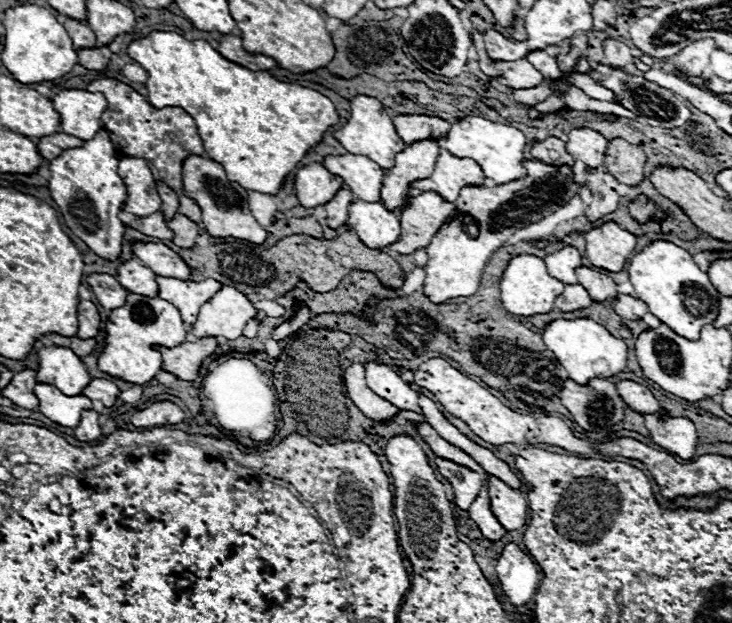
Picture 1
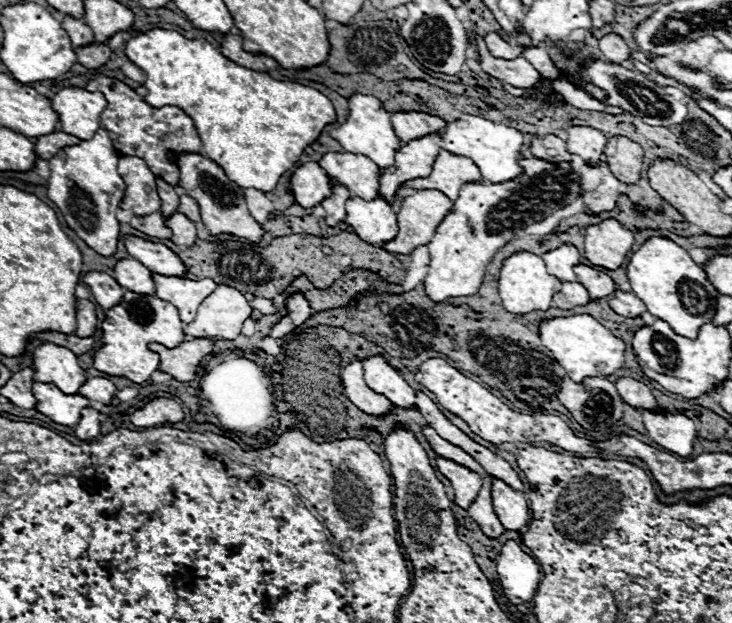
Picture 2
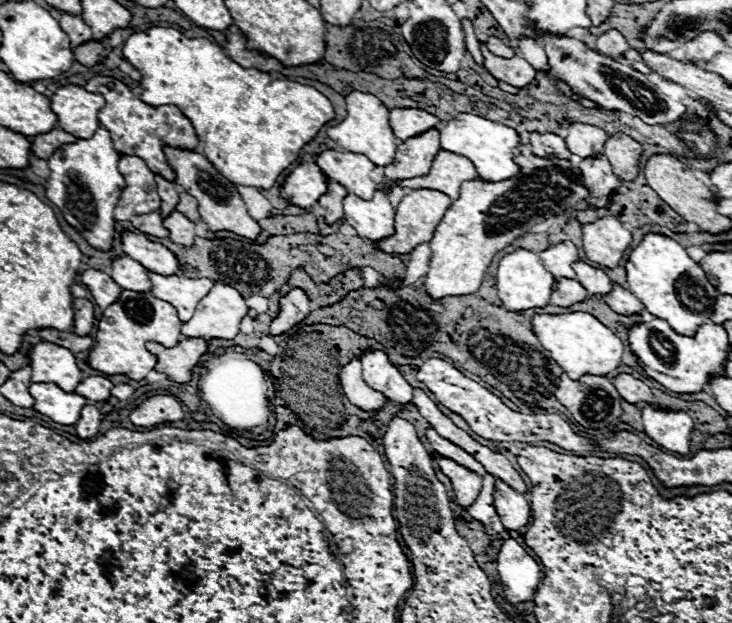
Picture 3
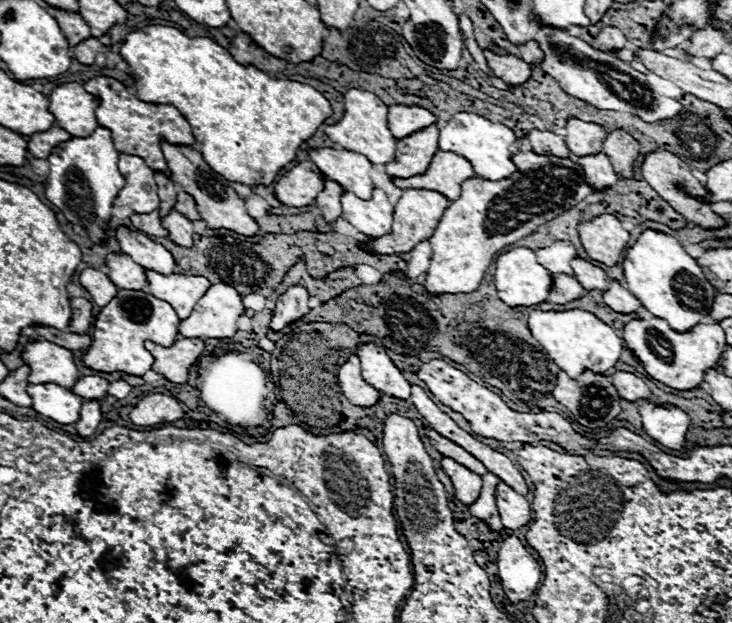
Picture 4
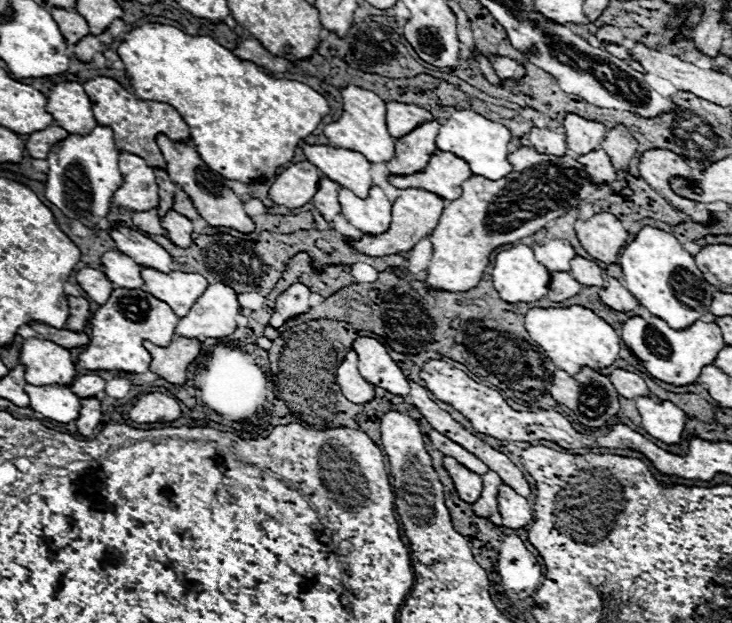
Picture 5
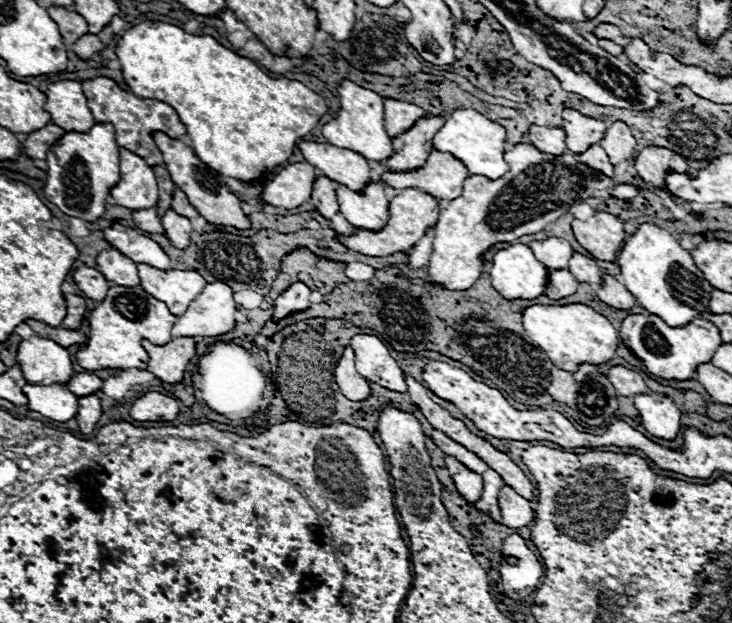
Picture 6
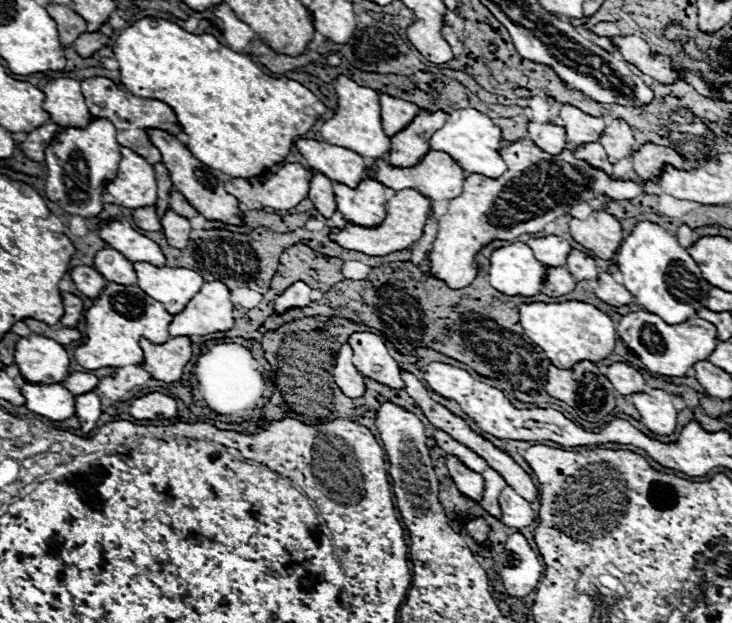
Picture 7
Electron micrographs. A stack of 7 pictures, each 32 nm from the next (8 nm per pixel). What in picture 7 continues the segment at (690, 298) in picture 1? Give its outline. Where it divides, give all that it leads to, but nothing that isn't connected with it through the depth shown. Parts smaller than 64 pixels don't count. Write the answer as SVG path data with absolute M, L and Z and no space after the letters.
M638 222L632 228L632 232L618 246L616 264L618 264L618 270L620 270L622 284L630 290L630 294L634 296L634 302L648 312L656 312L668 324L680 324L680 322L688 320L690 316L694 316L696 314L694 308L704 304L704 300L708 296L708 290L710 290L710 284L702 278L702 272L700 272L698 264L686 252L686 248L682 248L672 234L668 234L664 228L660 228L658 224L652 224L652 222Z

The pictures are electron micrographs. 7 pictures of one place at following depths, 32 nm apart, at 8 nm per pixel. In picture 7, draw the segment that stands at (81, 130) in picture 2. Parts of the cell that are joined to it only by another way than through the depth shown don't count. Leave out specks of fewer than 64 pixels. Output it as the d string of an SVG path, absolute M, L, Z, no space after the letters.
M56 78L44 86L44 110L54 124L60 126L86 126L90 110L80 92L80 82L72 78Z

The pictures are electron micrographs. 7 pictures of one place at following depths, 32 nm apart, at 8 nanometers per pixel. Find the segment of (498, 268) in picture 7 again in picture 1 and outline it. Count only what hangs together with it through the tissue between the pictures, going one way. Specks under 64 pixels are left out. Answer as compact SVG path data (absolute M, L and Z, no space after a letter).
M532 254L514 256L508 262L508 266L500 278L500 300L502 300L504 308L516 316L550 312L554 308L556 296L562 294L562 290L564 290L564 284L560 280L554 280L546 270L544 260L538 256L532 256Z

